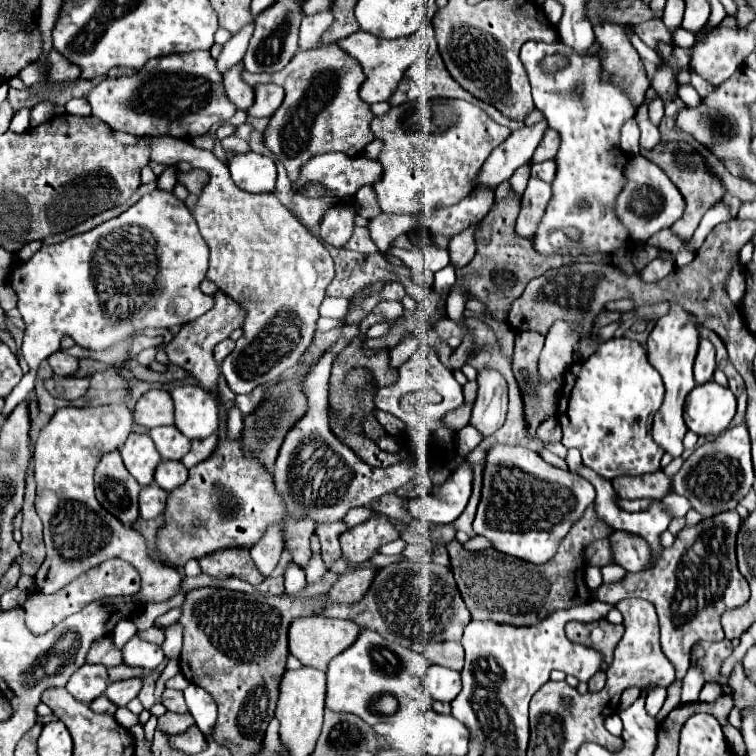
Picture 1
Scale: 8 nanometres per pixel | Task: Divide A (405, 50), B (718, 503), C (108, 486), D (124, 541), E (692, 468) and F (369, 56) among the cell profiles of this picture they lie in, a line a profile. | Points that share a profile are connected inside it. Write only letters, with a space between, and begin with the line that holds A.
A F
B E
C
D

